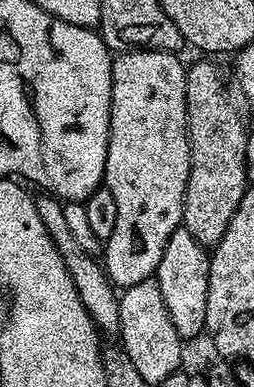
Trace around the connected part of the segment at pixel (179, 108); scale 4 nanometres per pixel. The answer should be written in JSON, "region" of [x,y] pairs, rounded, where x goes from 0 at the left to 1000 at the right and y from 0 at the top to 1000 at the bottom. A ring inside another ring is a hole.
{"region":[[[488,132],[449,152],[441,178],[441,261],[433,264],[433,351],[425,354],[425,395],[417,398],[417,447],[409,478],[457,509],[457,592],[441,592],[441,612],[409,620],[417,669],[409,698],[421,718],[453,744],[492,747],[520,736],[551,736],[551,726],[610,718],[630,664],[646,664],[646,633],[677,612],[677,602],[717,587],[717,543],[748,444],[748,349],[732,341],[732,173],[701,155],[705,145],[677,132]]]}

